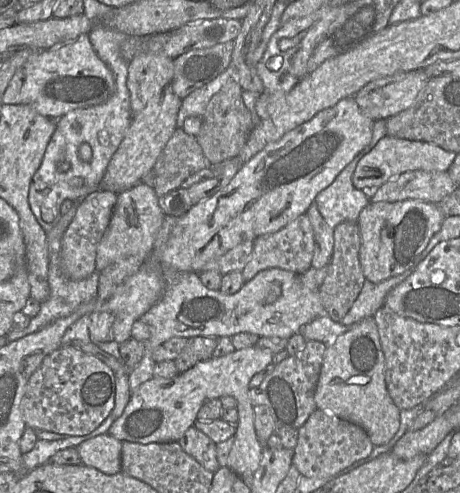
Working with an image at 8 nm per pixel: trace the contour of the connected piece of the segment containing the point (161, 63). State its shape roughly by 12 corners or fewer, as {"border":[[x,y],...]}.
{"border":[[173,59],[128,65],[131,123],[100,190],[152,171],[174,133]]}

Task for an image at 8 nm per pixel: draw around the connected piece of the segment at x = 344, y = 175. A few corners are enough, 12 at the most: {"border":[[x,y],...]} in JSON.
{"border":[[374,121],[369,145],[315,197],[332,229],[357,222],[371,202],[353,186],[361,158],[386,135]]}

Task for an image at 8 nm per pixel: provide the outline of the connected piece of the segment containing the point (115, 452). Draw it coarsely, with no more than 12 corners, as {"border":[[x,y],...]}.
{"border":[[110,434],[76,448],[82,464],[121,472],[122,442]]}

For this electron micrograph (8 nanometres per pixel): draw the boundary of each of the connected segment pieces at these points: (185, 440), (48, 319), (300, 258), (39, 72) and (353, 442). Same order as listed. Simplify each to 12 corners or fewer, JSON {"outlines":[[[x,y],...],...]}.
{"outlines":[[[194,425],[177,442],[206,470],[219,469],[216,443]],[[60,252],[49,259],[49,298],[8,342],[35,333],[97,297],[95,271],[83,280],[67,278]],[[299,215],[254,240],[241,271],[245,282],[280,268],[311,267],[314,232]],[[89,34],[35,51],[4,104],[59,119],[105,103],[115,78]],[[316,409],[298,429],[292,464],[326,477],[374,445],[363,428]]]}

